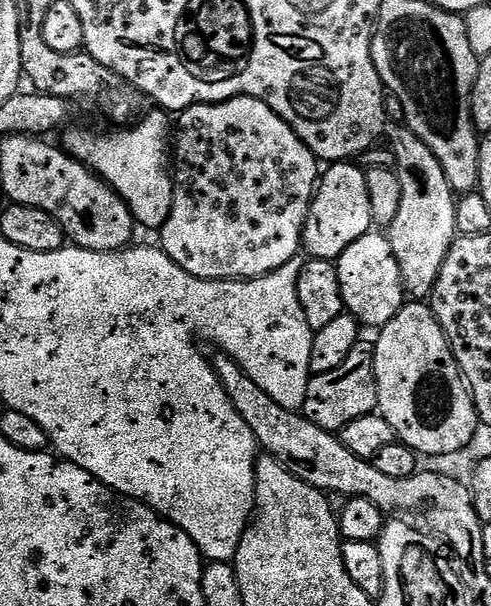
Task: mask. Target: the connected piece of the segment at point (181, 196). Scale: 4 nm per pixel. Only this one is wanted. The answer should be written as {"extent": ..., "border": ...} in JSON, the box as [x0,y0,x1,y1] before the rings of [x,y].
{"extent":[157,97,321,281],"border":[[[234,97],[228,101],[216,101],[214,103],[204,103],[201,105],[194,105],[192,109],[184,109],[177,117],[177,132],[173,137],[173,180],[175,186],[173,187],[173,211],[169,211],[169,219],[165,219],[162,229],[158,230],[157,237],[159,237],[158,244],[161,246],[164,253],[169,255],[169,259],[173,259],[173,263],[177,263],[177,267],[181,267],[189,275],[193,275],[197,279],[205,279],[206,281],[252,281],[261,275],[269,275],[273,271],[277,271],[281,267],[285,267],[285,263],[296,260],[300,256],[301,246],[303,244],[303,228],[305,227],[305,219],[309,215],[309,207],[311,200],[315,198],[315,190],[319,184],[321,176],[321,162],[315,156],[313,150],[297,136],[291,129],[289,123],[285,123],[285,119],[278,117],[276,113],[263,101],[257,100],[256,97]]]}

